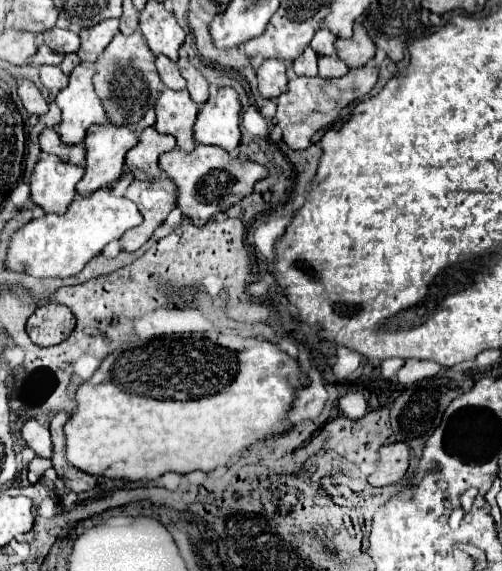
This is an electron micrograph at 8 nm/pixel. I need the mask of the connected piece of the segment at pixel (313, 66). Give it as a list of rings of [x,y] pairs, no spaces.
[[[307,45],[307,49],[293,61],[293,69],[297,75],[315,77],[317,75],[317,53]]]

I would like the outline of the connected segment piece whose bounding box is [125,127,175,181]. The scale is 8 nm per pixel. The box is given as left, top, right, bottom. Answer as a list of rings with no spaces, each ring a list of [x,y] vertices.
[[[147,127],[139,133],[139,143],[127,153],[125,163],[135,179],[153,181],[163,175],[159,169],[159,155],[171,149],[175,149],[175,139],[171,135],[161,135],[155,127]]]

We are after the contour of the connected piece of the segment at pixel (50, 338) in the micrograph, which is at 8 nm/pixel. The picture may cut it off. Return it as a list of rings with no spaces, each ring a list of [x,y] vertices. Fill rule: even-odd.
[[[47,303],[37,307],[27,321],[27,333],[39,347],[51,347],[69,337],[75,329],[75,317],[69,307],[59,303]]]

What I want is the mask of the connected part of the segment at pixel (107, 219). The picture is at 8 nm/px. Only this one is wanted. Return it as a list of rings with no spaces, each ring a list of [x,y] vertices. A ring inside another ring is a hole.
[[[99,189],[91,197],[75,199],[69,205],[67,213],[63,213],[63,215],[49,213],[39,219],[31,219],[23,227],[19,227],[11,235],[3,265],[15,273],[29,273],[31,277],[71,277],[71,275],[77,275],[95,255],[99,255],[101,247],[105,247],[109,241],[119,239],[127,229],[139,225],[141,221],[143,221],[143,215],[133,201],[129,201],[125,197],[115,197],[111,193],[111,189]]]

